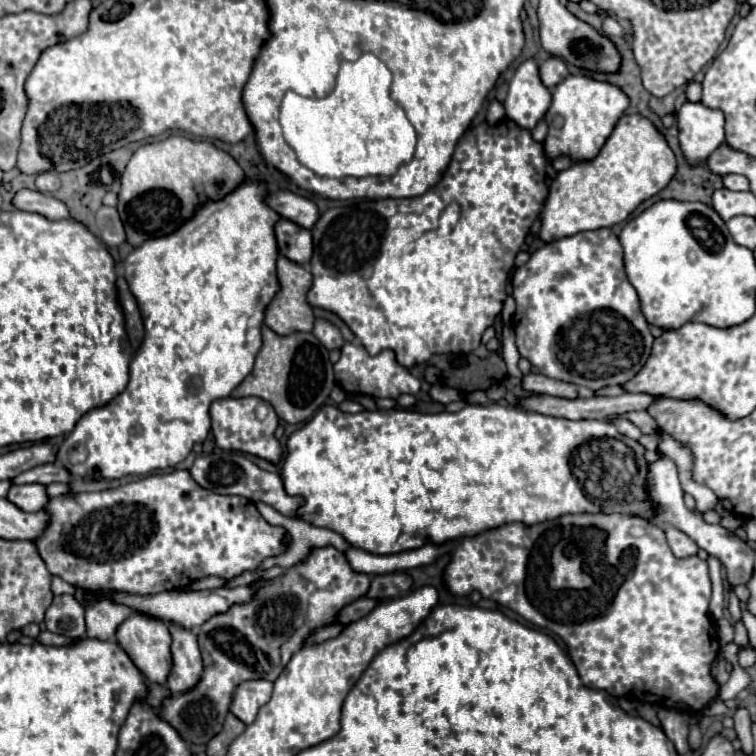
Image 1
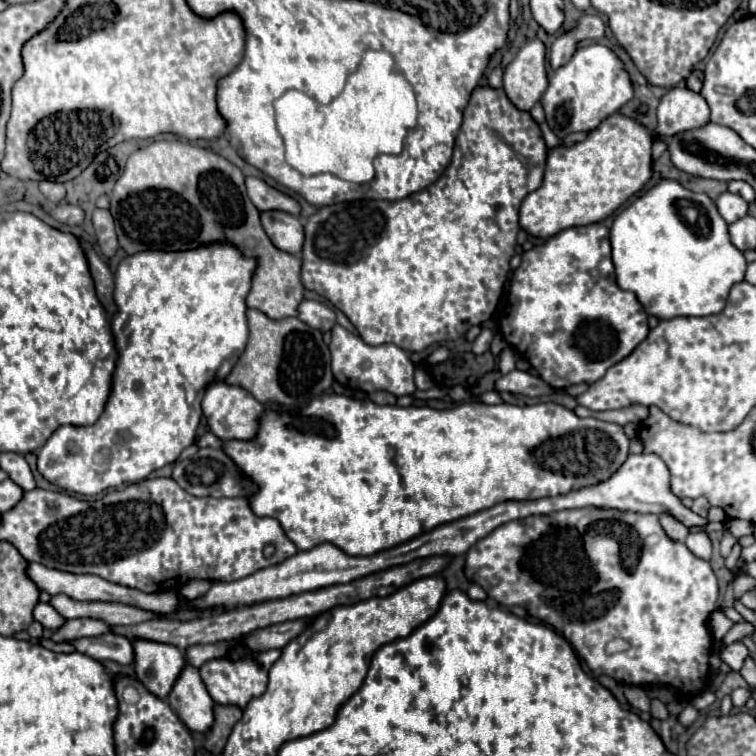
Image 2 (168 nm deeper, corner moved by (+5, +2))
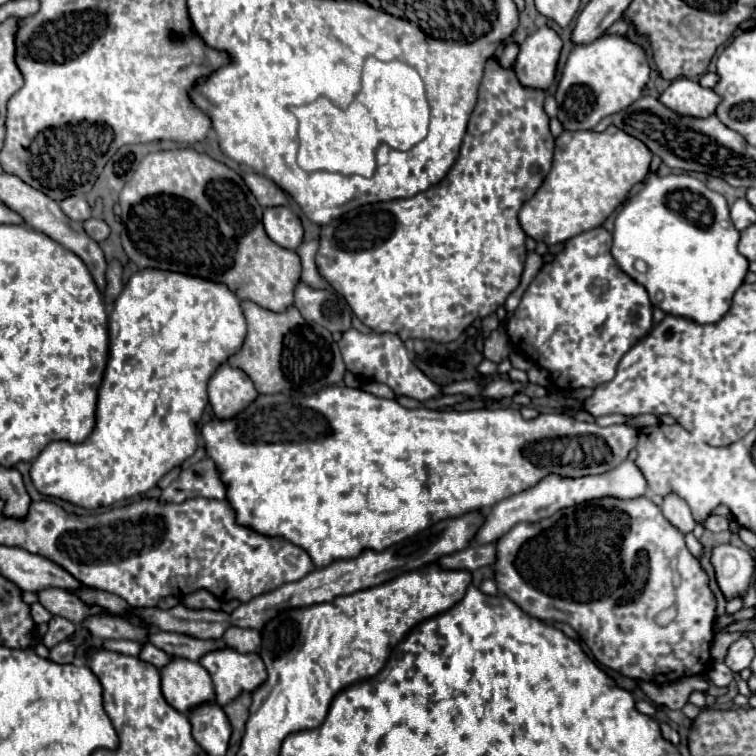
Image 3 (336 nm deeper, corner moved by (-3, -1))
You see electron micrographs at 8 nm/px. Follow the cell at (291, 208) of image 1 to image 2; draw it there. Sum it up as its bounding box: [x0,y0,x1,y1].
[245,176,301,216]

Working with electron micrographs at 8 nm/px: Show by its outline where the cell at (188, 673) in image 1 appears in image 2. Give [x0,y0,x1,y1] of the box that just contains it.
[167,664,215,734]

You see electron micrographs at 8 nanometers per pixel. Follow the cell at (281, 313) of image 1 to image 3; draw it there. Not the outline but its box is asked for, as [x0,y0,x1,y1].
[119,149,301,311]

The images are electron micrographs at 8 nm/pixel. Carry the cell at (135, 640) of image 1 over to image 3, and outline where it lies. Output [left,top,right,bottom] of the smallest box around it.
[161,657,215,713]

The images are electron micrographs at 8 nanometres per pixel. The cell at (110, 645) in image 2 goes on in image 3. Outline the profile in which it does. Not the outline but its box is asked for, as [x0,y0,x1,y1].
[139,643,171,669]

